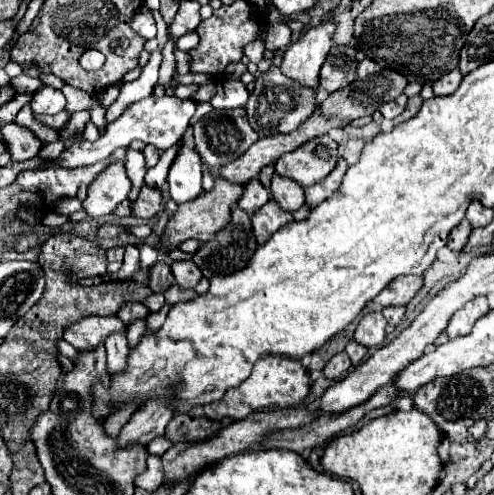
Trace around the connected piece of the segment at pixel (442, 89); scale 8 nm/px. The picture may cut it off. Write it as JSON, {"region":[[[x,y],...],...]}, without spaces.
{"region":[[[454,69],[454,71],[450,71],[450,73],[446,73],[446,75],[442,75],[436,83],[432,83],[432,89],[434,89],[434,95],[436,97],[444,97],[444,95],[452,95],[456,89],[458,89],[458,85],[460,85],[460,81],[462,81],[462,73],[458,71],[458,69]]]}

